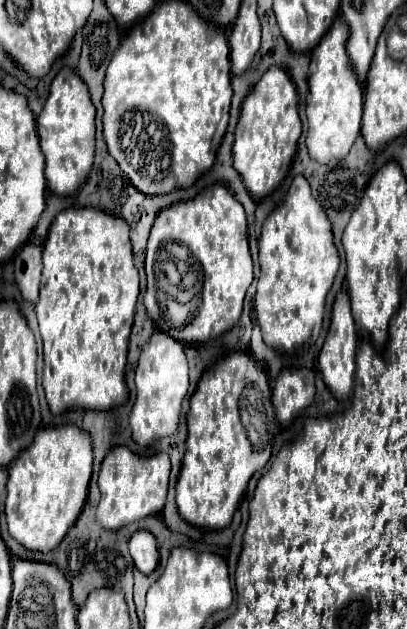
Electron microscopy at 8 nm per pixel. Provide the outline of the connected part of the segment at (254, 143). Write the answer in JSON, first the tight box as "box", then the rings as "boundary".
{"box":[234,67,302,199],"boundary":[[[270,67],[244,99],[234,141],[234,169],[244,179],[252,197],[264,199],[286,177],[296,155],[302,123],[298,117],[296,87],[282,67]]]}

